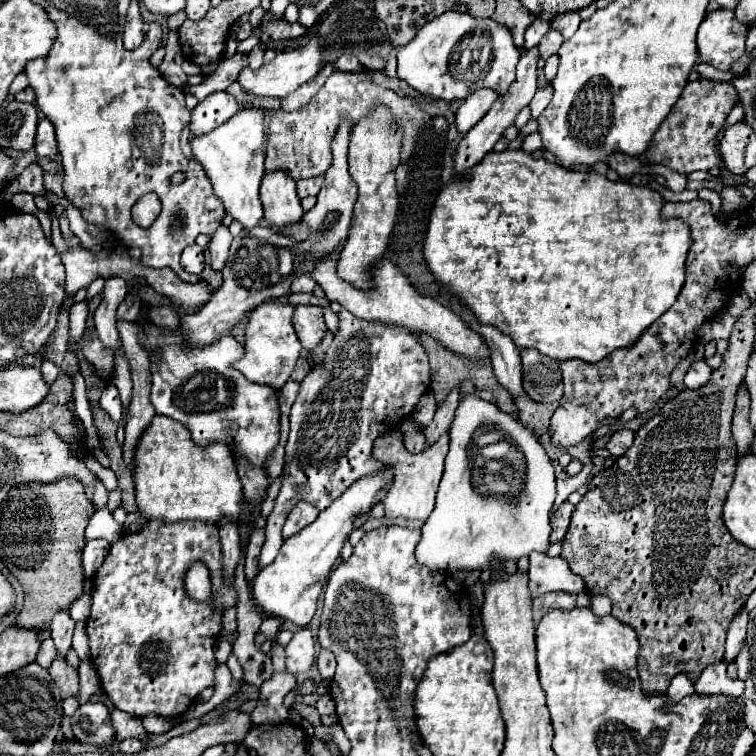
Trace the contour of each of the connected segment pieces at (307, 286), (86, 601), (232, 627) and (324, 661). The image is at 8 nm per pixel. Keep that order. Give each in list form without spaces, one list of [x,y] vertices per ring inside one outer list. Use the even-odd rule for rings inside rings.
[[[303,275],[303,277],[295,277],[295,281],[293,281],[293,285],[291,285],[291,291],[303,291],[303,293],[307,293],[307,291],[313,291],[315,285],[317,285],[317,283],[311,281],[309,275]]]
[[[83,593],[81,597],[77,597],[73,603],[71,603],[71,617],[75,621],[85,621],[87,619],[87,613],[89,613],[89,607],[91,607],[91,597],[87,593]]]
[[[227,609],[223,615],[223,635],[235,635],[235,633],[237,633],[235,609]]]
[[[321,649],[319,657],[317,657],[317,667],[319,667],[319,673],[325,681],[331,681],[331,677],[335,675],[335,655],[327,649]]]

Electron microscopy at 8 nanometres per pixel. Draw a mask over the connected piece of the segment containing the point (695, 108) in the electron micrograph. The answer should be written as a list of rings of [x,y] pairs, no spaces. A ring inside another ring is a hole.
[[[697,79],[693,83],[687,83],[679,101],[673,105],[671,113],[653,135],[645,157],[651,163],[661,163],[683,175],[721,165],[723,161],[719,157],[715,131],[721,131],[727,119],[727,111],[731,111],[737,101],[737,91],[731,83],[715,83],[709,79]]]

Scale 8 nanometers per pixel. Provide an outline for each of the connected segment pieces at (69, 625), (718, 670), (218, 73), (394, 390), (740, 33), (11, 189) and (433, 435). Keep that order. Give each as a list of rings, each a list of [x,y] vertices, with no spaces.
[[[59,611],[53,621],[51,621],[51,639],[57,647],[57,651],[61,655],[67,655],[69,647],[71,647],[71,637],[73,637],[73,629],[75,629],[75,621],[69,617],[67,611]]]
[[[721,661],[703,671],[699,681],[695,681],[695,693],[699,693],[699,695],[727,693],[727,695],[739,699],[739,697],[743,697],[743,681],[729,679],[727,665]]]
[[[237,49],[235,55],[223,59],[223,61],[219,63],[219,67],[215,69],[215,73],[211,73],[209,77],[205,77],[201,85],[197,85],[197,87],[191,87],[191,85],[189,85],[187,91],[189,91],[193,97],[197,97],[199,101],[203,101],[207,95],[211,95],[211,93],[215,93],[215,91],[225,91],[231,83],[235,83],[237,77],[239,77],[239,73],[241,73],[247,65],[249,65],[247,53],[243,53],[243,51]]]
[[[341,309],[337,317],[339,317],[339,329],[333,337],[331,347],[325,353],[325,367],[321,369],[321,365],[317,365],[305,375],[297,399],[291,407],[291,433],[287,441],[281,489],[275,499],[275,509],[265,525],[267,539],[261,549],[259,569],[275,561],[283,541],[281,527],[291,509],[295,507],[295,503],[307,501],[317,509],[327,509],[359,477],[367,477],[387,469],[387,465],[373,459],[371,449],[375,437],[379,437],[381,431],[387,433],[391,429],[397,429],[399,425],[395,423],[399,423],[403,417],[409,417],[415,405],[419,403],[421,395],[429,391],[431,383],[429,359],[419,339],[413,333],[407,333],[407,329],[395,329],[395,325],[375,325],[375,321],[359,321],[359,317],[347,313],[347,309]]]
[[[731,9],[711,11],[699,25],[699,57],[721,71],[729,71],[729,67],[745,53],[745,37],[747,25],[739,23]]]
[[[31,163],[31,165],[5,189],[3,199],[9,201],[9,199],[11,199],[15,193],[19,193],[19,191],[27,191],[27,193],[31,193],[31,195],[45,195],[47,191],[45,191],[45,187],[43,187],[41,175],[43,175],[41,167],[39,167],[37,163]]]
[[[459,385],[445,397],[443,405],[437,407],[431,425],[425,429],[425,437],[427,437],[427,443],[429,443],[429,445],[435,443],[443,433],[449,431],[449,425],[451,425],[451,421],[453,421],[455,409],[457,409],[457,403],[459,403]]]

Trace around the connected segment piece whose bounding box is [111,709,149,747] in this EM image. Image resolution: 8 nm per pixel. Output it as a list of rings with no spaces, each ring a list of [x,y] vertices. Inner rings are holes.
[[[115,709],[111,713],[111,724],[117,733],[116,739],[119,742],[126,738],[138,738],[141,740],[143,747],[146,747],[149,734],[145,731],[141,718],[133,717],[128,713]]]

